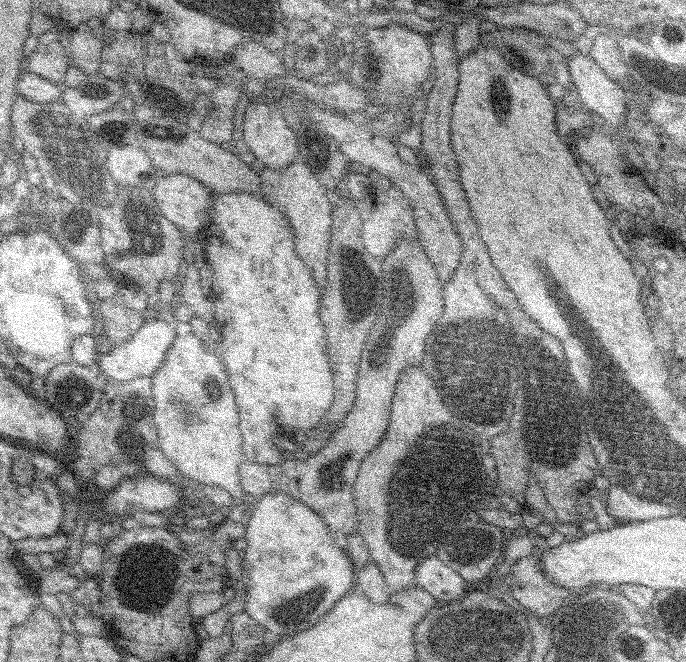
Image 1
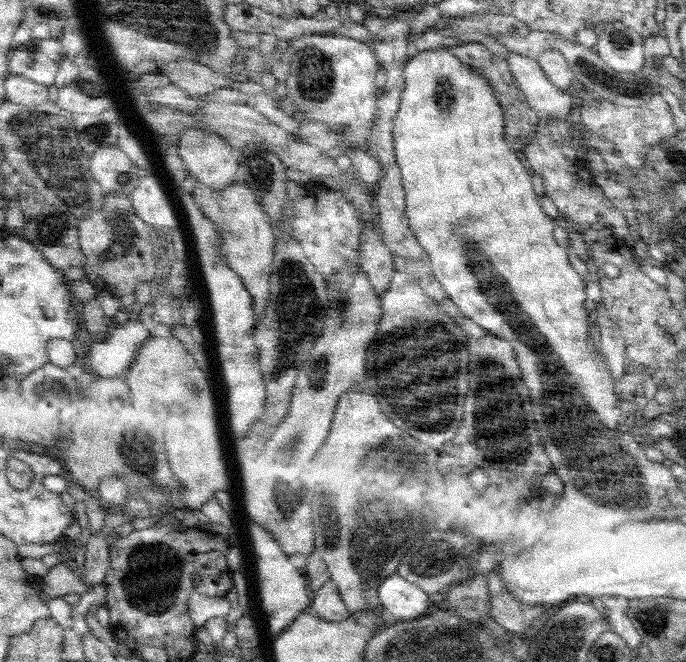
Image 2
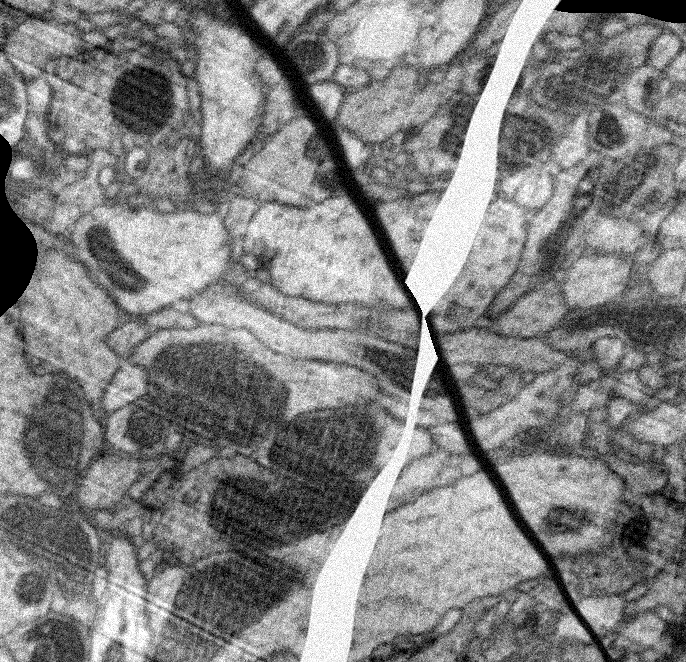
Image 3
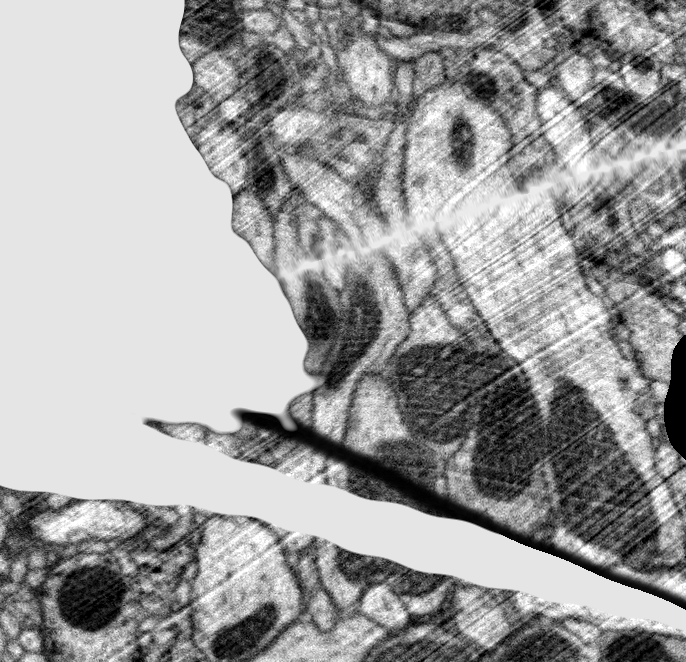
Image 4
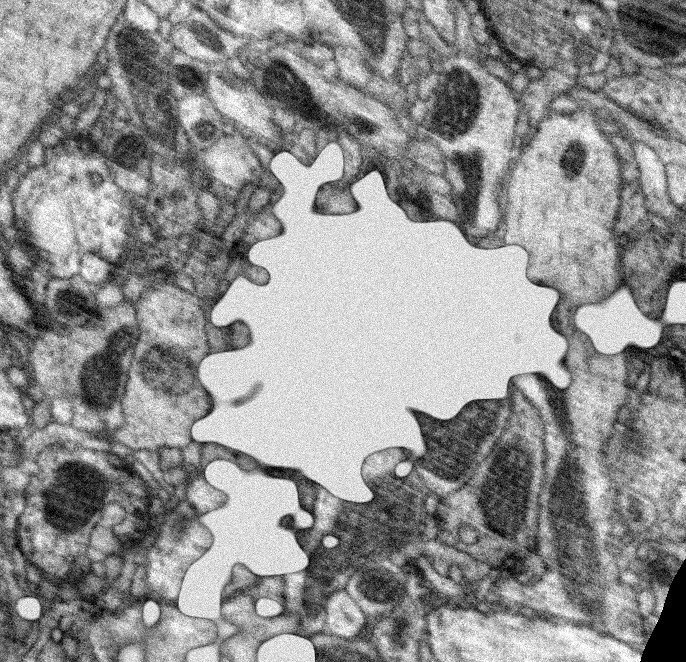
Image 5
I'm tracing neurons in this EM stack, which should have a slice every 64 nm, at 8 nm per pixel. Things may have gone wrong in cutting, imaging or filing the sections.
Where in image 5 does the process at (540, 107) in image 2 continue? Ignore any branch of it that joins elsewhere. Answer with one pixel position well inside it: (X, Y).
(653, 182)

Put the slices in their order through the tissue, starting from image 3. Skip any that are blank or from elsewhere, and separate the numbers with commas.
3, 4, 1, 2, 5

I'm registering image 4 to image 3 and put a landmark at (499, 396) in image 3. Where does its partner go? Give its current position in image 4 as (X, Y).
(337, 237)

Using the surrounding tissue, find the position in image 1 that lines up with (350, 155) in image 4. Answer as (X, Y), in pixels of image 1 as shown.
(395, 121)

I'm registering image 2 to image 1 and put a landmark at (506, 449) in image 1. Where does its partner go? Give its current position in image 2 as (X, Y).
(454, 457)

